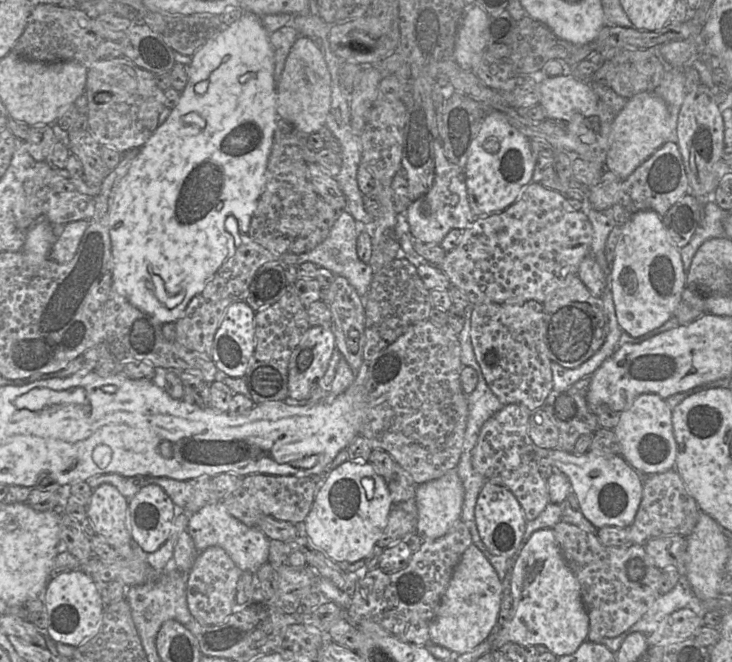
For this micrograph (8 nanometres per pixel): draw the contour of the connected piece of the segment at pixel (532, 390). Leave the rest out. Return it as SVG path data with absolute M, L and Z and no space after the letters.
M540 302L484 303L473 306L470 337L483 376L504 404L522 404L532 412L541 408L553 389L551 360L542 341L545 315Z

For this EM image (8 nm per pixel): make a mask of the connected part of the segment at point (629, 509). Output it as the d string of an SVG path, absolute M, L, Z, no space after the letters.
M535 447L534 458L537 461L547 459L555 471L568 477L579 502L579 511L597 529L604 526L627 528L633 523L642 498L644 478L622 456L591 451L576 455L556 448Z

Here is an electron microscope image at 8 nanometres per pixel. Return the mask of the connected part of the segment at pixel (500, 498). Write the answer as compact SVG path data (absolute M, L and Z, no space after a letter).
M486 480L475 504L475 521L481 540L492 554L506 559L518 554L523 545L527 520L509 489Z

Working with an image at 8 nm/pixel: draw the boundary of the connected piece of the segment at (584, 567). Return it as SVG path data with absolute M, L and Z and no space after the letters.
M562 520L552 529L565 562L580 583L590 631L608 638L627 631L660 595L662 569L655 565L644 545L606 546L596 534Z

